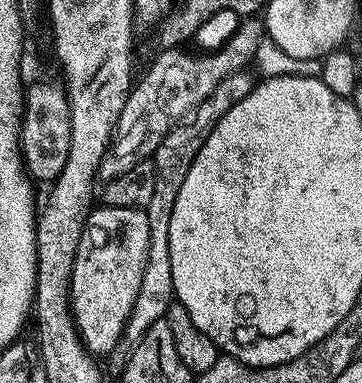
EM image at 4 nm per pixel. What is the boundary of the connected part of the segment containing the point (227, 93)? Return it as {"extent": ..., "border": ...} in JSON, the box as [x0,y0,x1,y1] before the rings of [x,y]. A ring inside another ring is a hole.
{"extent":[145,74,253,287],"border":[[[230,74],[218,84],[209,98],[198,104],[193,113],[195,121],[192,124],[180,123],[163,136],[163,141],[154,147],[153,163],[155,177],[153,178],[153,198],[149,198],[146,214],[149,218],[149,254],[151,272],[145,270],[147,284],[170,284],[173,287],[173,274],[167,276],[167,257],[169,256],[169,218],[173,218],[173,202],[177,202],[177,194],[181,190],[181,182],[185,182],[185,174],[189,174],[189,166],[193,166],[193,158],[197,158],[197,150],[211,133],[211,127],[225,115],[230,108],[237,106],[241,98],[251,93],[253,80],[245,74]]]}

